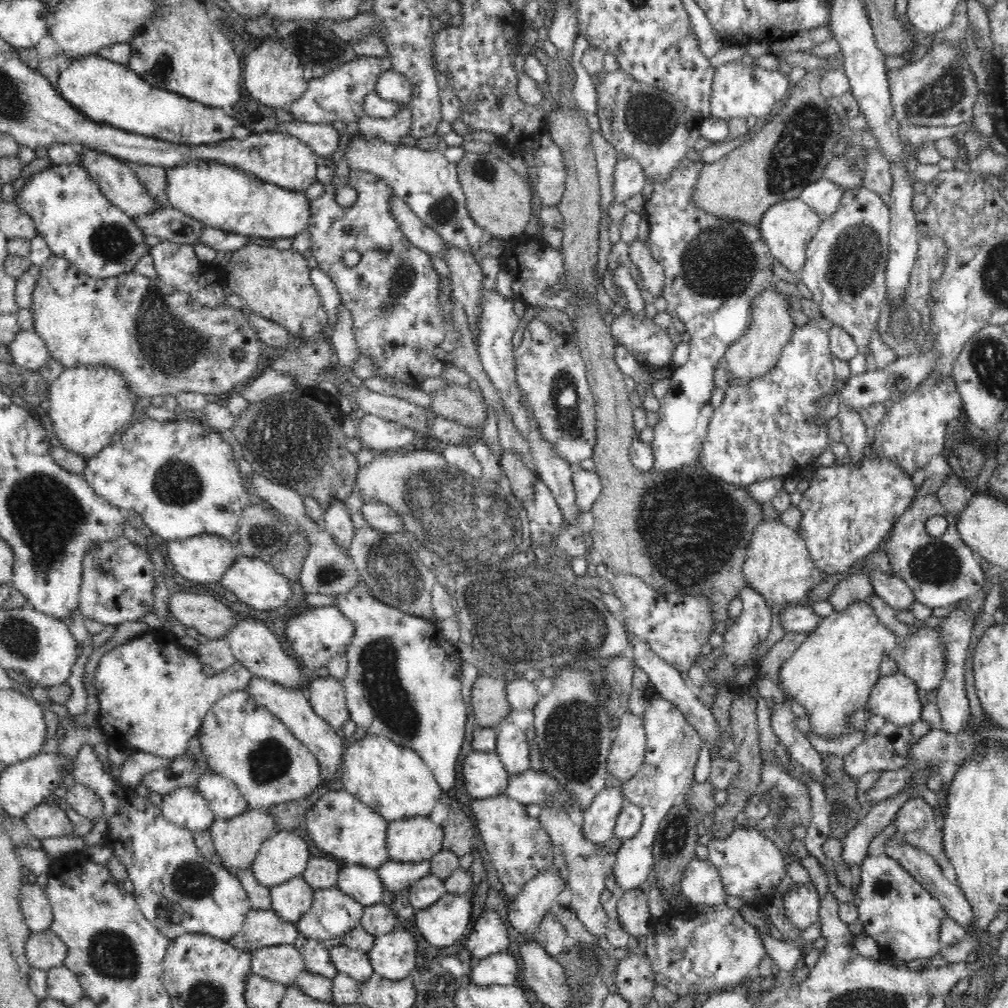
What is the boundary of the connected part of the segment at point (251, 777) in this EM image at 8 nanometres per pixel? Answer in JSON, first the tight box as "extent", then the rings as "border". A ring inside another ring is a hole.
{"extent":[199,689,324,808],"border":[[[245,689],[234,690],[214,702],[199,728],[202,752],[215,773],[234,782],[248,805],[270,808],[277,804],[309,798],[324,784],[319,761],[290,729],[266,707],[260,706]]]}

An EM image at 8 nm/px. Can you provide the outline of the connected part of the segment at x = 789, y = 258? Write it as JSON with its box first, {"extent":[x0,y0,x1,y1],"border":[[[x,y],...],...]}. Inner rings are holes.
{"extent":[759,198,821,279],"border":[[[799,198],[783,200],[773,204],[762,215],[759,229],[763,240],[768,245],[772,256],[783,264],[790,273],[800,279],[806,260],[807,246],[821,225],[821,218]]]}

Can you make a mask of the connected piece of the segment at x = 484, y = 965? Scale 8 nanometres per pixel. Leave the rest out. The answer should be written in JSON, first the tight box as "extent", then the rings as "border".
{"extent":[469,951,518,986],"border":[[[508,951],[480,959],[476,966],[469,968],[472,984],[480,986],[506,986],[516,982],[518,962]]]}

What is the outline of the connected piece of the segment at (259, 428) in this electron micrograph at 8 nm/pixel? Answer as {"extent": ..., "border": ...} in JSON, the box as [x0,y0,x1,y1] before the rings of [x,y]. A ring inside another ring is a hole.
{"extent":[231,385,359,513],"border":[[[296,385],[294,388],[292,388],[291,391],[283,392],[282,394],[274,395],[270,398],[250,404],[250,406],[246,408],[246,410],[236,416],[236,423],[231,428],[231,432],[242,448],[243,458],[251,464],[251,467],[256,474],[264,476],[264,478],[267,478],[268,480],[270,480],[270,482],[273,482],[278,486],[293,488],[296,492],[298,492],[298,494],[301,494],[303,497],[311,496],[312,498],[315,498],[316,502],[319,502],[322,508],[324,508],[325,513],[328,508],[330,508],[330,502],[332,502],[332,500],[345,501],[346,498],[348,498],[348,496],[352,494],[356,486],[355,478],[359,466],[357,465],[355,455],[352,454],[352,452],[348,451],[348,447],[346,447],[348,438],[342,431],[344,417],[345,416],[340,409],[335,395],[331,395],[330,393],[323,391],[320,387],[303,387],[302,385]]]}

